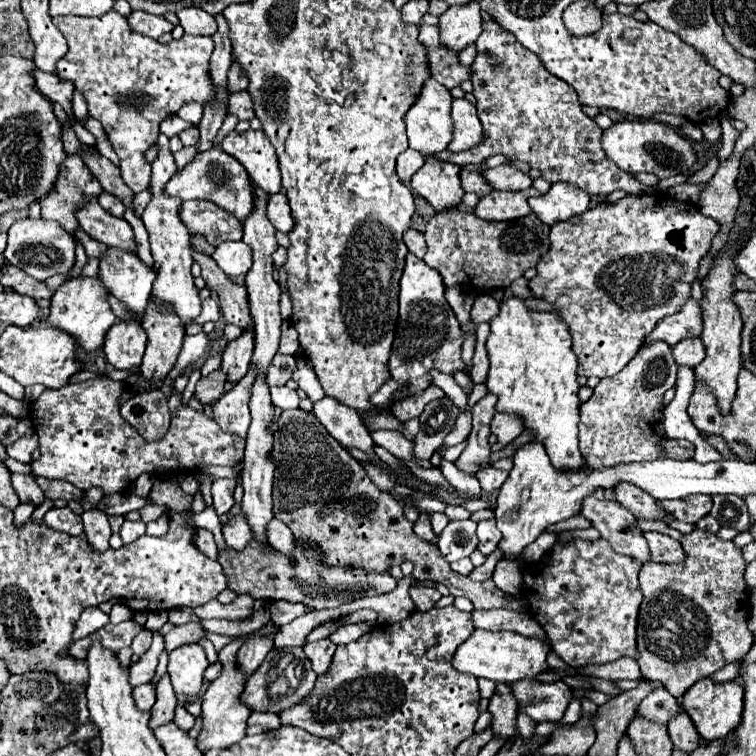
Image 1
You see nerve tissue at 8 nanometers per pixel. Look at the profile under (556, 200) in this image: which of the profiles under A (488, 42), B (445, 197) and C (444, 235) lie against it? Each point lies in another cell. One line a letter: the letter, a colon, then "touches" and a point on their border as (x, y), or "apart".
A: touches (573, 184)
B: apart
C: touches (538, 217)

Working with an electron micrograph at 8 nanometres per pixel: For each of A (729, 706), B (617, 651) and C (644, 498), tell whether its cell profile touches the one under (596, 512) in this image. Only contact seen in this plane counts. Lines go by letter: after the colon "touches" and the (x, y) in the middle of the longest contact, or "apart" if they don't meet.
A: apart
B: touches (618, 552)
C: touches (626, 509)

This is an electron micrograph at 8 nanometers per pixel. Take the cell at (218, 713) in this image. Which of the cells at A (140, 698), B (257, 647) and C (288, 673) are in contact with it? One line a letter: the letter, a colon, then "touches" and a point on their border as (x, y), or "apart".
A: apart
B: touches (236, 664)
C: touches (241, 702)

